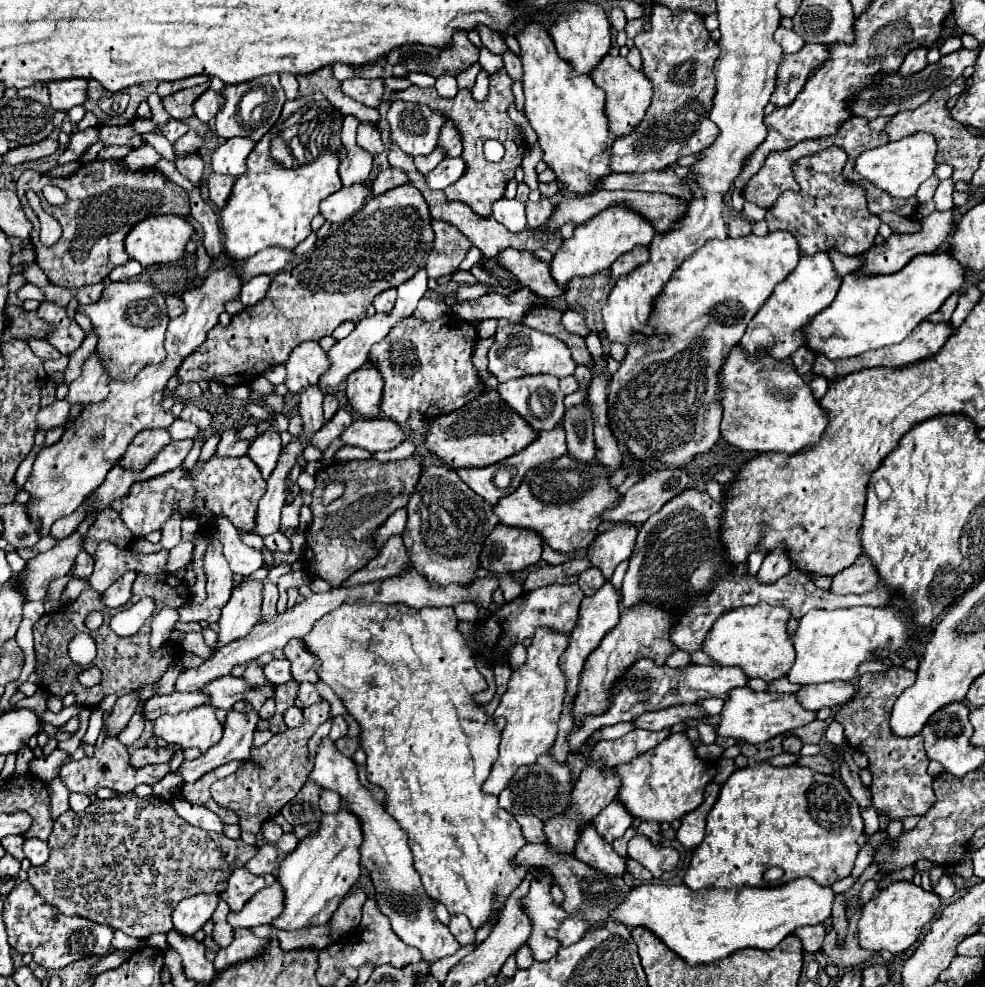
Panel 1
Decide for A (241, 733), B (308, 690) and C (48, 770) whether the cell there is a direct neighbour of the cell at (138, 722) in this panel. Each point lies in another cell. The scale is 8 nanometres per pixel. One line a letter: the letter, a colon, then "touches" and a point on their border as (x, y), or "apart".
A: apart
B: apart
C: apart

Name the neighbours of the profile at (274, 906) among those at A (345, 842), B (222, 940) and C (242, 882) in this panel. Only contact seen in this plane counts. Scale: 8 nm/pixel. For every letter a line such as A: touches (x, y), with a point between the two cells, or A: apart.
A: touches (282, 899)
B: touches (228, 922)
C: touches (252, 896)

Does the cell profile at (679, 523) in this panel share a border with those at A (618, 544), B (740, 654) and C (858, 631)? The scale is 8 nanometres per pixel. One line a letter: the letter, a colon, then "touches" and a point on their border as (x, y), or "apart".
A: touches (633, 546)
B: touches (741, 606)
C: touches (844, 607)

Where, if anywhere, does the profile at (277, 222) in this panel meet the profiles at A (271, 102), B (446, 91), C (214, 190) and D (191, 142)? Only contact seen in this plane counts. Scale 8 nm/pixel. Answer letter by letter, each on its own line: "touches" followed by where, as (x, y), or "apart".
A: touches (274, 123)
B: apart
C: touches (228, 193)
D: apart

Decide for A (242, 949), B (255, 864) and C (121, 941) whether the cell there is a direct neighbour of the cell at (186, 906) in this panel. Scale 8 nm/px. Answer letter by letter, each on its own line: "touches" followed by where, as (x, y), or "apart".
A: apart
B: apart
C: apart

